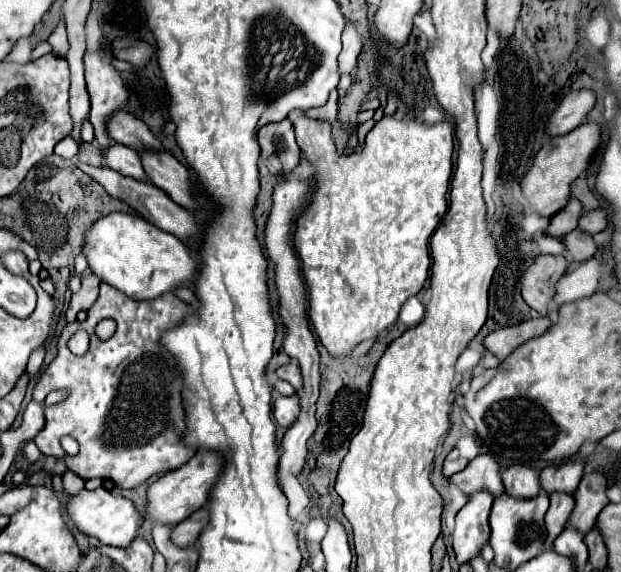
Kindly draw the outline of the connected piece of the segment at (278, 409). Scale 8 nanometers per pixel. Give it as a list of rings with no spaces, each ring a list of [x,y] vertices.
[[[277,395],[273,399],[273,417],[281,427],[285,427],[285,429],[291,427],[295,423],[297,415],[299,415],[299,397],[297,395],[291,395],[291,397]]]

